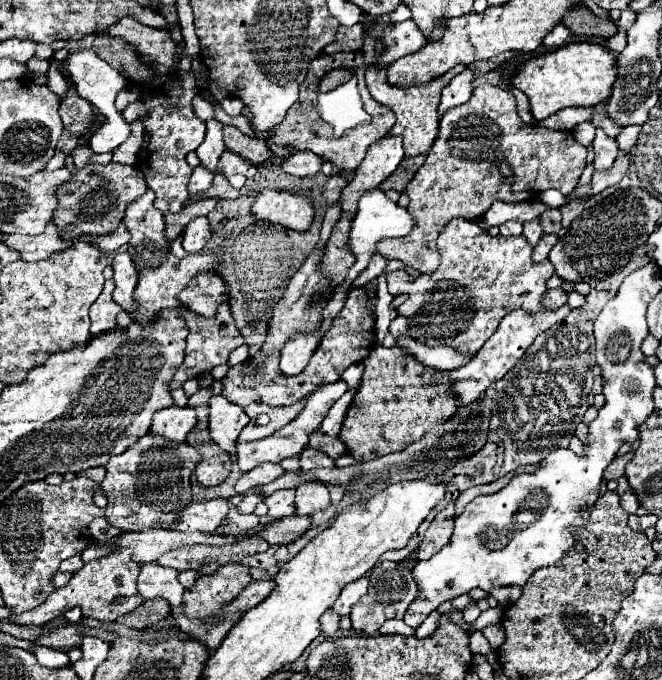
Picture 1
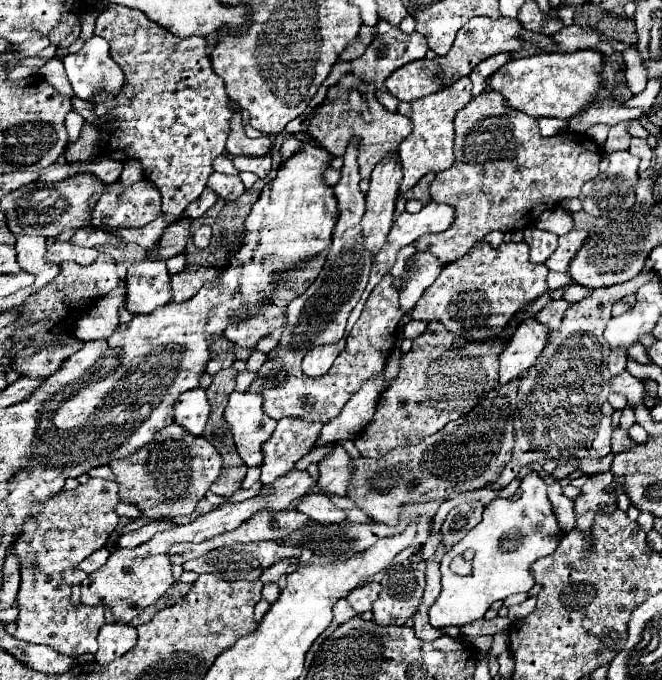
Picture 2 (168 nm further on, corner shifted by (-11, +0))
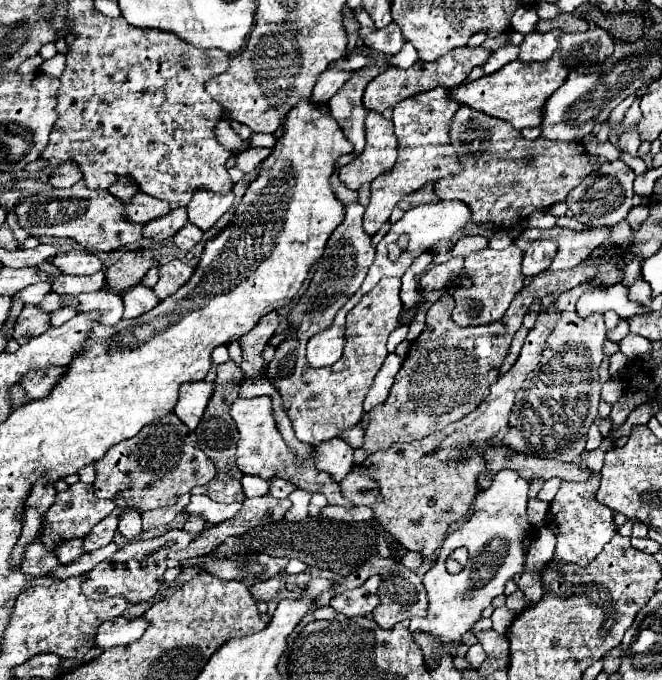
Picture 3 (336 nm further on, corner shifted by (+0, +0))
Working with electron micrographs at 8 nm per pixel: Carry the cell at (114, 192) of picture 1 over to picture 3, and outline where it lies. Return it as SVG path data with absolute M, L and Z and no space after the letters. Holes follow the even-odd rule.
M138 191L128 203L124 203L126 219L132 221L132 223L140 223L140 225L144 225L144 223L148 223L148 221L152 221L156 217L162 217L168 211L170 211L170 207L168 207L166 201L150 197L150 195L142 193L142 191Z

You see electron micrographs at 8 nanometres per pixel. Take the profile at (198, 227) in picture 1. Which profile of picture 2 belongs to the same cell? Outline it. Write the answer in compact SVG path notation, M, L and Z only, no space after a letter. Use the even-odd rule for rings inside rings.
M203 225L203 227L199 227L199 229L193 233L193 243L195 243L195 247L205 249L205 247L209 245L209 241L211 241L211 227L209 227L209 225Z

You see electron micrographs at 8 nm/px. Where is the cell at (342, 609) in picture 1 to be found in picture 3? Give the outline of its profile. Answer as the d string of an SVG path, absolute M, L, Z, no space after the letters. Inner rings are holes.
M374 575L362 587L336 595L330 601L330 607L334 607L336 613L344 613L348 617L366 615L378 605L378 585L380 585L380 577Z

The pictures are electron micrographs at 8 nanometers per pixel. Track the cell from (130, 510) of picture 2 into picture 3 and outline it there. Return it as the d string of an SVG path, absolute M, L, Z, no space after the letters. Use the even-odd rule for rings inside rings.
M126 507L122 511L124 513L118 517L118 529L128 539L134 539L138 533L142 533L142 517L140 517L138 511L134 511L130 507Z

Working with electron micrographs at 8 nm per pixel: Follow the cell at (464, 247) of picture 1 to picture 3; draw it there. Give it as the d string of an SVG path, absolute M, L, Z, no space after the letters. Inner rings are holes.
M512 245L502 251L494 249L484 249L478 253L472 253L470 257L464 259L464 279L456 285L452 285L452 299L454 299L454 309L452 309L452 321L460 327L470 327L470 325L488 325L498 321L514 295L524 287L524 275L520 271L522 263L522 251ZM464 281L472 281L470 287L464 287Z

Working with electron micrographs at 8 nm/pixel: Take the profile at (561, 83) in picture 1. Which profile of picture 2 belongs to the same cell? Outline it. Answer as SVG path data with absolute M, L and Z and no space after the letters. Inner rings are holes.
M593 49L577 51L575 55L555 55L555 53L535 53L531 57L513 59L505 63L499 71L495 71L487 87L499 95L503 95L505 105L517 111L523 111L535 119L539 117L557 117L571 119L585 105L595 99L595 91L599 91L599 67L603 63L603 55Z

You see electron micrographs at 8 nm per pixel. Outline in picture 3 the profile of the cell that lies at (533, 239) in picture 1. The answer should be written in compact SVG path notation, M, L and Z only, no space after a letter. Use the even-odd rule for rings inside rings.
M532 241L528 243L528 249L524 251L524 261L522 261L522 273L526 277L540 275L548 269L552 257L556 255L556 243L554 241Z

